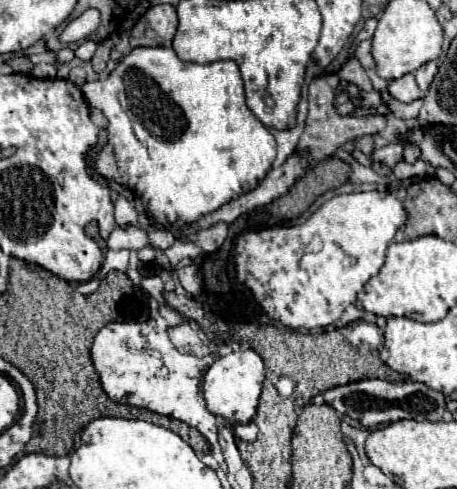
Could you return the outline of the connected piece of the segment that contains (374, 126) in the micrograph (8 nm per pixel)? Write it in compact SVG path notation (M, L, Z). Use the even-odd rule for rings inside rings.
M323 74L309 84L309 116L305 122L305 132L301 134L297 144L297 150L305 150L305 154L309 154L309 160L325 160L347 140L357 140L365 134L379 134L387 124L385 116L381 114L375 114L375 116L371 114L363 118L337 114L333 106L333 84L337 84L337 78L339 78L337 74Z

